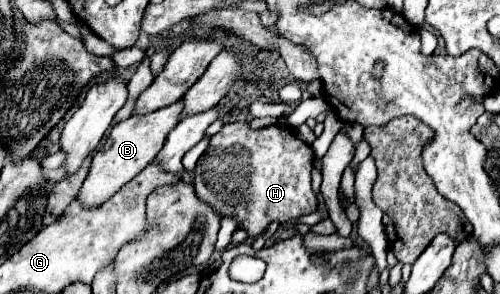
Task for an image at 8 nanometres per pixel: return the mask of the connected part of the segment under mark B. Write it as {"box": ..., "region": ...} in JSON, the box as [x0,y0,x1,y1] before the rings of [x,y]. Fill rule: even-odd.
{"box":[79,100,181,208],"region":[[[181,100],[173,102],[171,106],[165,106],[161,110],[149,112],[149,114],[133,114],[131,118],[115,124],[113,130],[109,132],[109,136],[105,138],[105,146],[101,142],[101,146],[91,162],[89,174],[79,190],[79,200],[83,202],[83,206],[91,206],[91,208],[99,206],[101,202],[105,202],[105,198],[113,196],[123,184],[127,184],[131,178],[135,178],[155,158],[155,154],[159,154],[169,130],[173,130],[173,126],[177,126],[179,116],[181,116]]]}

